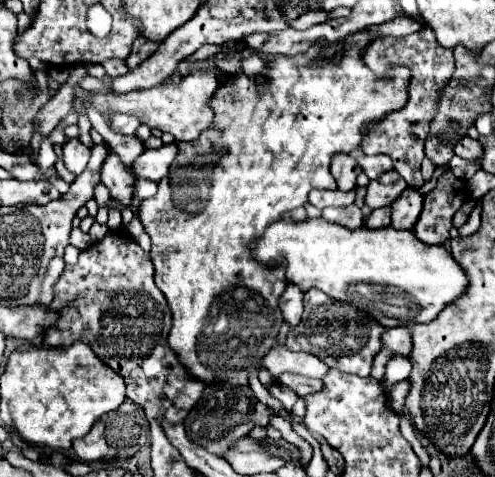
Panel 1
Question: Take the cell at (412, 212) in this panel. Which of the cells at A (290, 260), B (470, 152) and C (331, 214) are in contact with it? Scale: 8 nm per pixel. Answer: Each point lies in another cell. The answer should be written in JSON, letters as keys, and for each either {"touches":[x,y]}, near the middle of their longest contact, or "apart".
{"A":{"touches":[400,228]},"B":"apart","C":"apart"}

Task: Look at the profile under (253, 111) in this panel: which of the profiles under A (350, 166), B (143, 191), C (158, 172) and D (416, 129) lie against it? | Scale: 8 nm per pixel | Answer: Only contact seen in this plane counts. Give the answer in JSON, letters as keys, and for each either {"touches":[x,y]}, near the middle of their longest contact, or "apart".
{"A":{"touches":[330,170]},"B":{"touches":[154,194]},"C":{"touches":[164,176]},"D":{"touches":[382,76]}}

